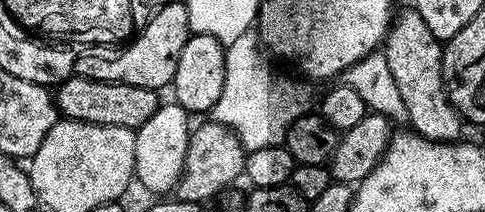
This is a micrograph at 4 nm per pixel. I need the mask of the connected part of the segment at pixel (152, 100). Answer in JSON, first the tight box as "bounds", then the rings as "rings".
{"bounds":[55,75,161,130],"rings":[[[72,75],[63,83],[56,85],[55,103],[57,111],[67,120],[86,120],[103,126],[123,126],[134,130],[141,128],[151,114],[161,107],[158,89],[147,86],[127,86],[119,82],[99,82]]]}

